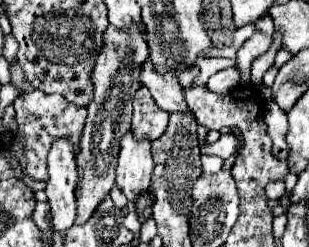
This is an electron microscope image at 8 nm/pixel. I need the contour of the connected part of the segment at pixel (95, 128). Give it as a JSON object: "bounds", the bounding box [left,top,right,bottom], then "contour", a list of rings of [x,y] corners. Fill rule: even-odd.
{"bounds":[76,28,148,224],"contour":[[[116,28],[106,30],[102,54],[98,56],[98,62],[92,72],[94,100],[86,106],[88,118],[80,140],[80,152],[76,154],[76,164],[78,164],[76,224],[84,224],[92,216],[94,208],[102,202],[102,196],[110,194],[110,188],[114,186],[118,140],[124,136],[124,132],[130,130],[132,98],[140,88],[138,68],[142,68],[142,62],[146,58],[148,58],[148,44],[142,40],[142,36],[126,36],[126,32],[116,32]],[[110,44],[122,44],[122,48],[110,48]]]}

